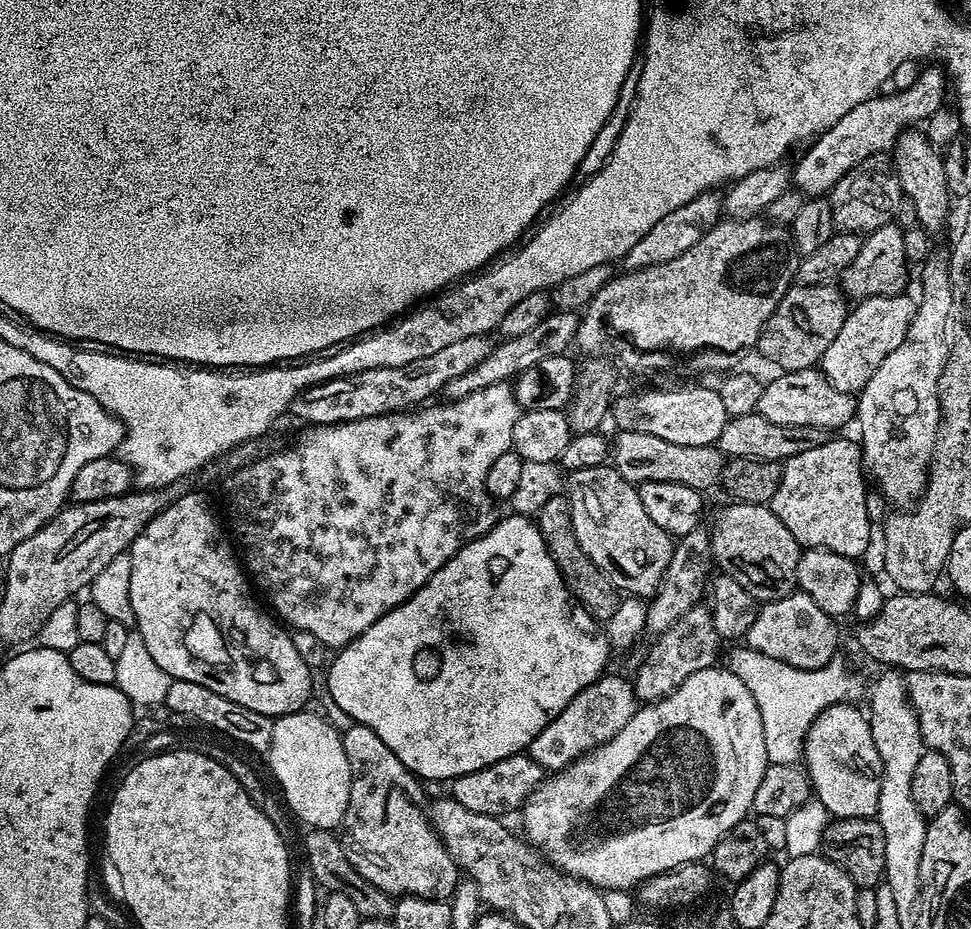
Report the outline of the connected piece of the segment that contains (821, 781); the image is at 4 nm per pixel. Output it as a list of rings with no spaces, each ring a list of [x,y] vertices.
[[[832,702],[826,710],[817,714],[804,735],[802,745],[802,764],[808,773],[811,791],[820,799],[820,804],[829,812],[829,817],[845,820],[846,818],[872,818],[876,815],[878,794],[880,793],[880,750],[874,746],[872,725],[869,717],[864,716],[848,702]]]

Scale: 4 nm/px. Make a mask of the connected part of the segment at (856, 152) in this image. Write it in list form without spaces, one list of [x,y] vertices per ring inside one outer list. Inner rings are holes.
[[[941,66],[926,67],[911,86],[896,94],[877,94],[866,102],[854,106],[853,110],[820,133],[792,170],[793,185],[808,198],[820,198],[831,193],[832,188],[849,170],[874,155],[891,151],[901,133],[910,127],[925,123],[936,110],[945,105],[944,94],[948,92],[948,78]]]

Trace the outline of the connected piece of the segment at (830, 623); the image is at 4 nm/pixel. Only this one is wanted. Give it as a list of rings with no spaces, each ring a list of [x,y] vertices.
[[[802,591],[781,600],[767,601],[757,611],[754,626],[750,626],[746,637],[747,647],[753,648],[766,658],[778,658],[780,664],[794,666],[797,672],[824,670],[837,659],[836,647],[840,644],[837,621]]]

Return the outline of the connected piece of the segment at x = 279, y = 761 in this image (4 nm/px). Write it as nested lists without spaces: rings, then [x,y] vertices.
[[[311,711],[295,712],[279,716],[273,721],[271,745],[266,753],[270,768],[282,788],[283,801],[287,809],[306,823],[311,829],[334,830],[344,821],[346,806],[349,804],[350,782],[352,771],[349,759],[342,746],[341,733],[337,732],[320,717],[310,714]]]

